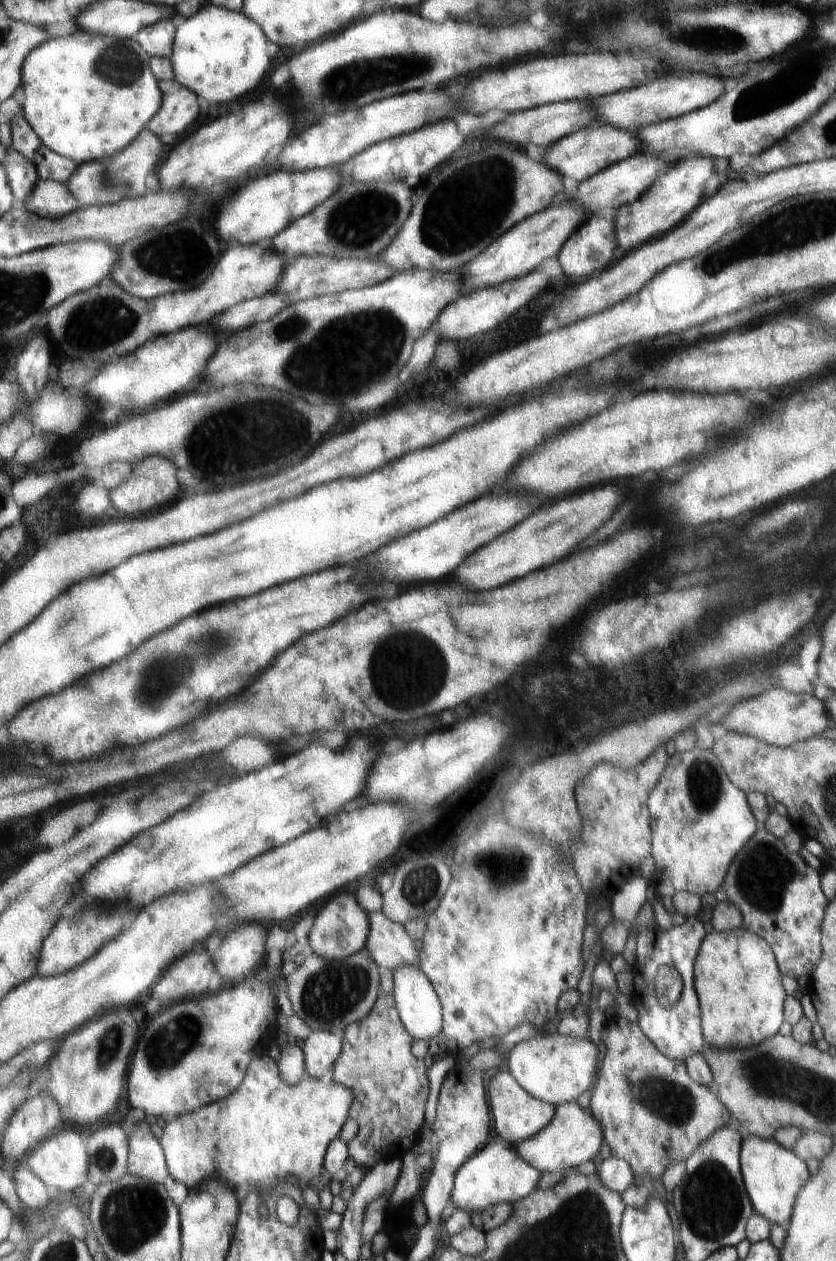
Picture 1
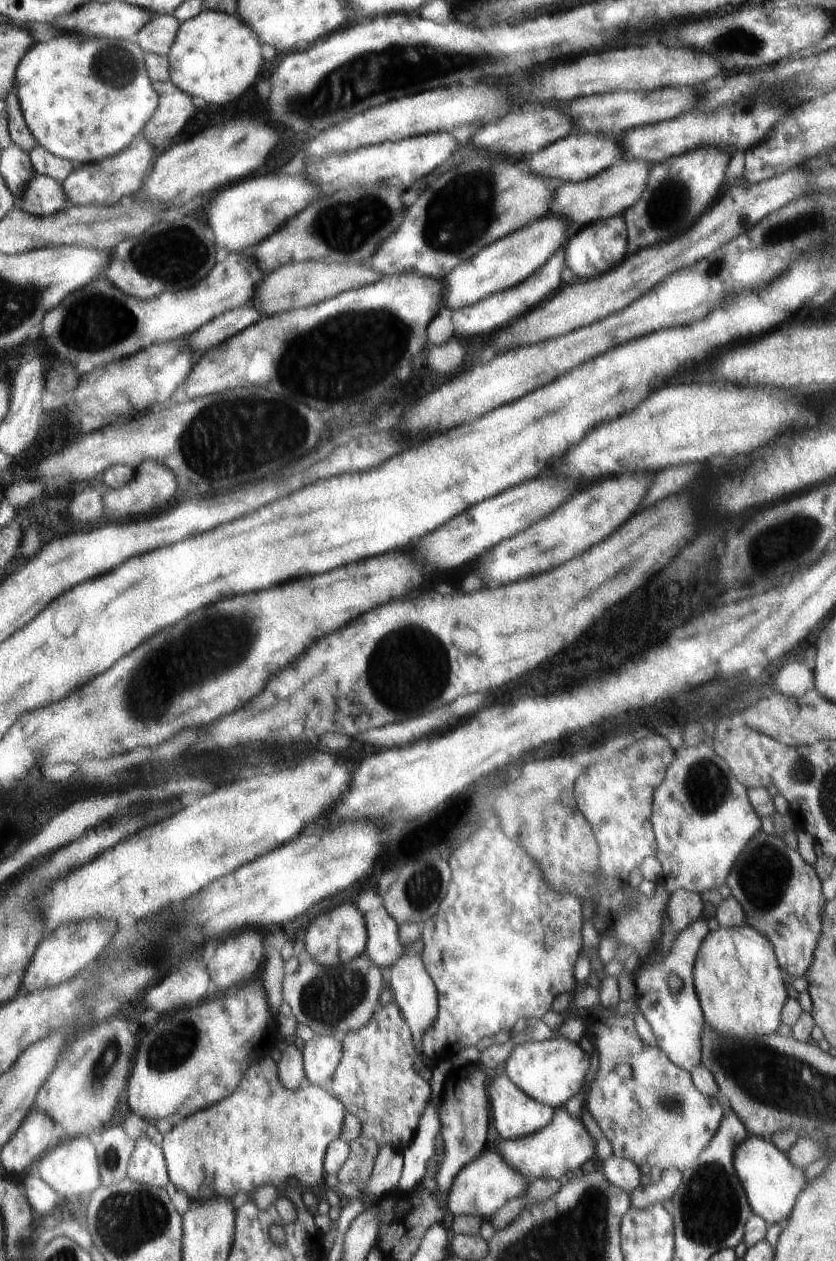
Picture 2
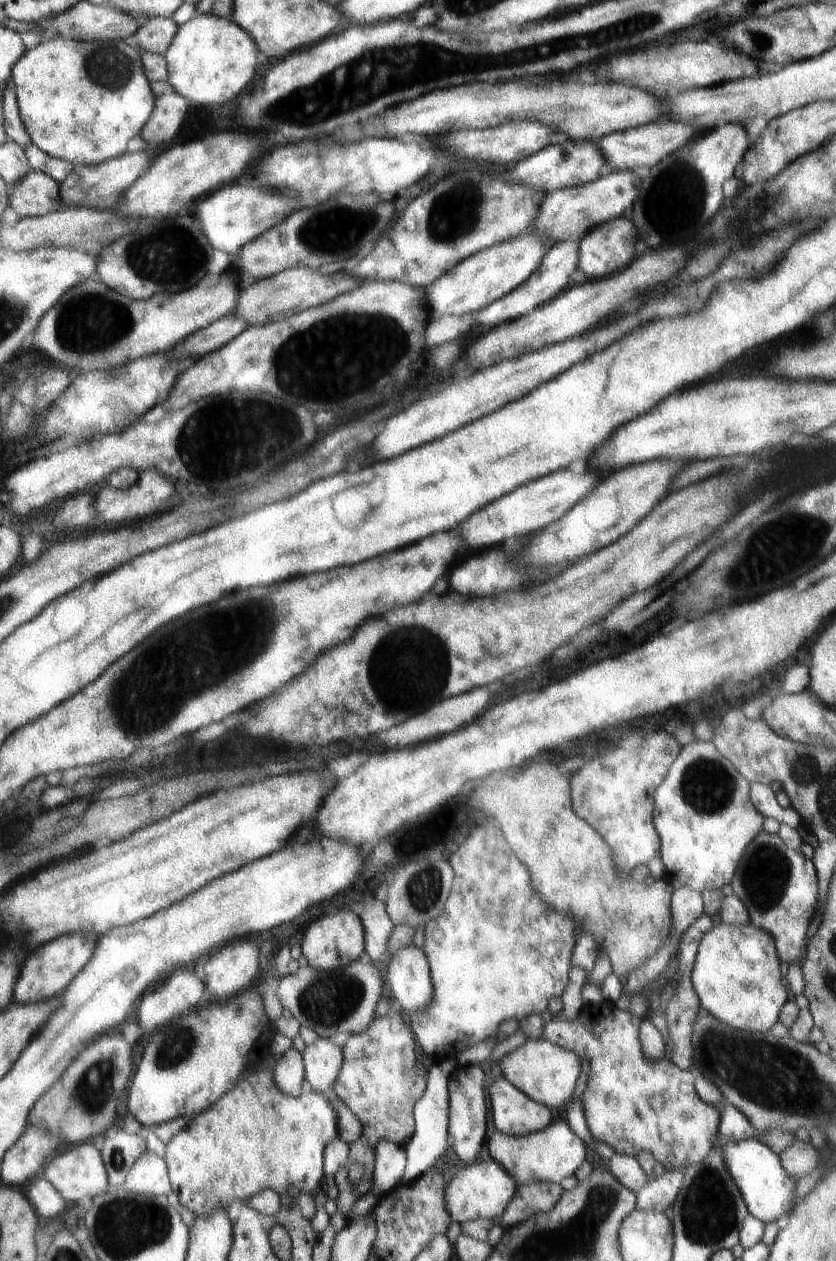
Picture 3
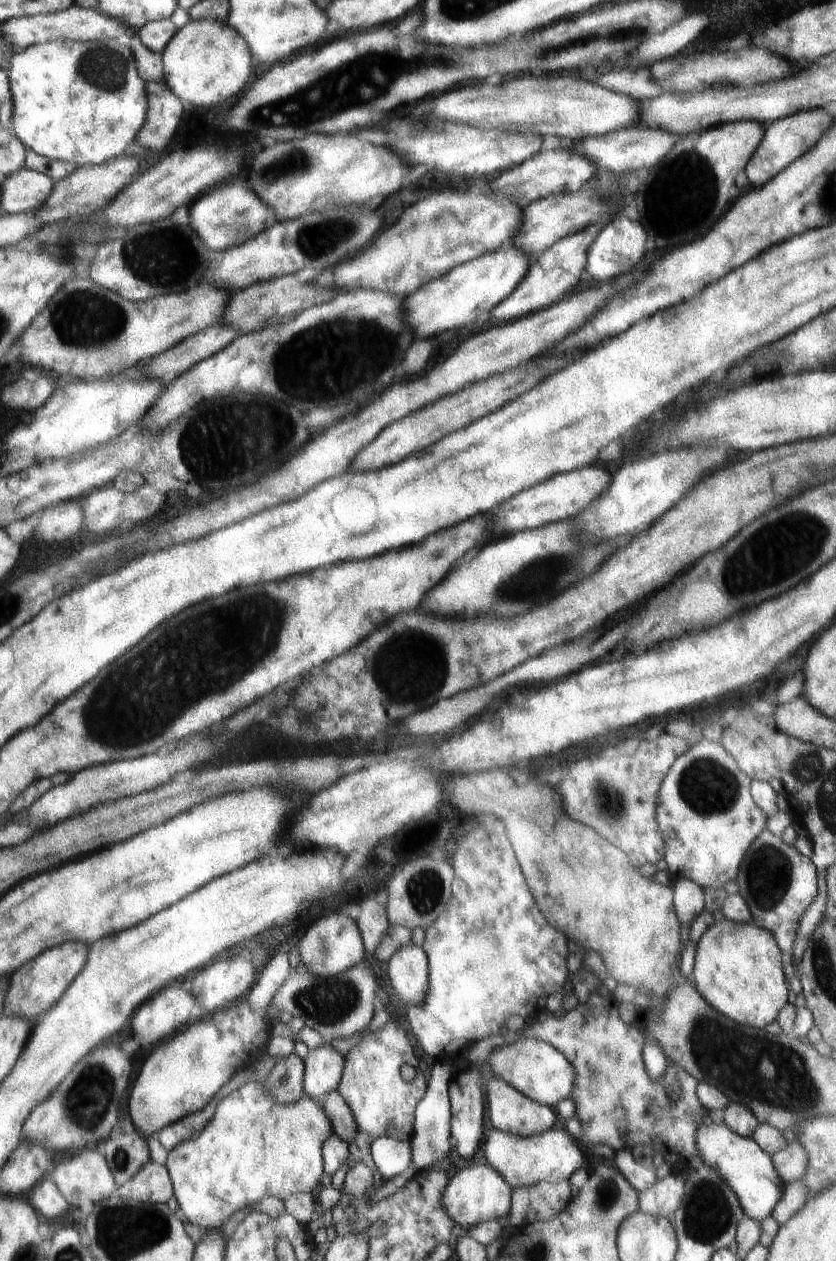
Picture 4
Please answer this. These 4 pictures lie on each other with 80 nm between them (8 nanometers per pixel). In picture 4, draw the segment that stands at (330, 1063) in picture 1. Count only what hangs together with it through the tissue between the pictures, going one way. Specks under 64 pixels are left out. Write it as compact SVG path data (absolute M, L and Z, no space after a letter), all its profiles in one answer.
M331 1044L308 1050L308 1056L305 1058L307 1072L304 1090L312 1100L317 1100L339 1088L346 1061Z

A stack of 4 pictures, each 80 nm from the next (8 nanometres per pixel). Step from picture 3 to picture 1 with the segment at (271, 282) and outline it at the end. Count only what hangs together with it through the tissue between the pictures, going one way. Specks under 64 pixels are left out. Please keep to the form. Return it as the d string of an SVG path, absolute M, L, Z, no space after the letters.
M303 255L286 262L283 268L284 278L280 278L276 290L283 296L286 296L286 300L290 303L297 303L298 301L306 301L307 298L342 293L346 289L356 290L371 287L386 281L394 272L382 260L378 260L378 258L373 260L337 259L320 255Z

